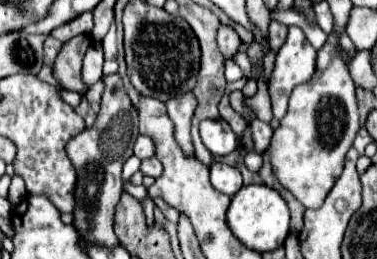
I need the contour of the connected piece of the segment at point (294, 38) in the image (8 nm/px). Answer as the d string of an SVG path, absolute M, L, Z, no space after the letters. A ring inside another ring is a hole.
M289 27L289 37L275 55L275 69L269 81L273 117L283 119L293 87L309 81L315 73L315 57L317 51L303 35L303 29Z

